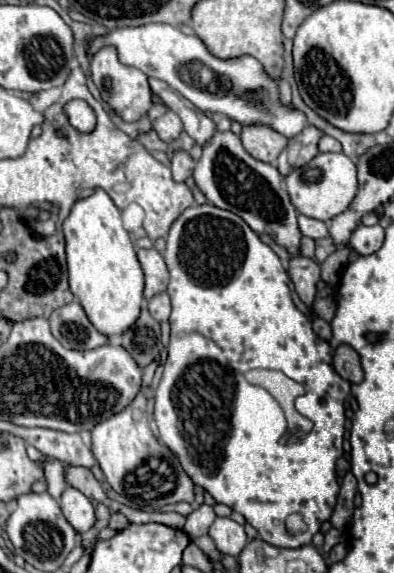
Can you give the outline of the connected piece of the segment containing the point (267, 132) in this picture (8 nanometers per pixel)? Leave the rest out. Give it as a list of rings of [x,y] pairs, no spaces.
[[[245,125],[239,139],[251,157],[265,163],[273,163],[289,143],[289,139],[271,125]]]

